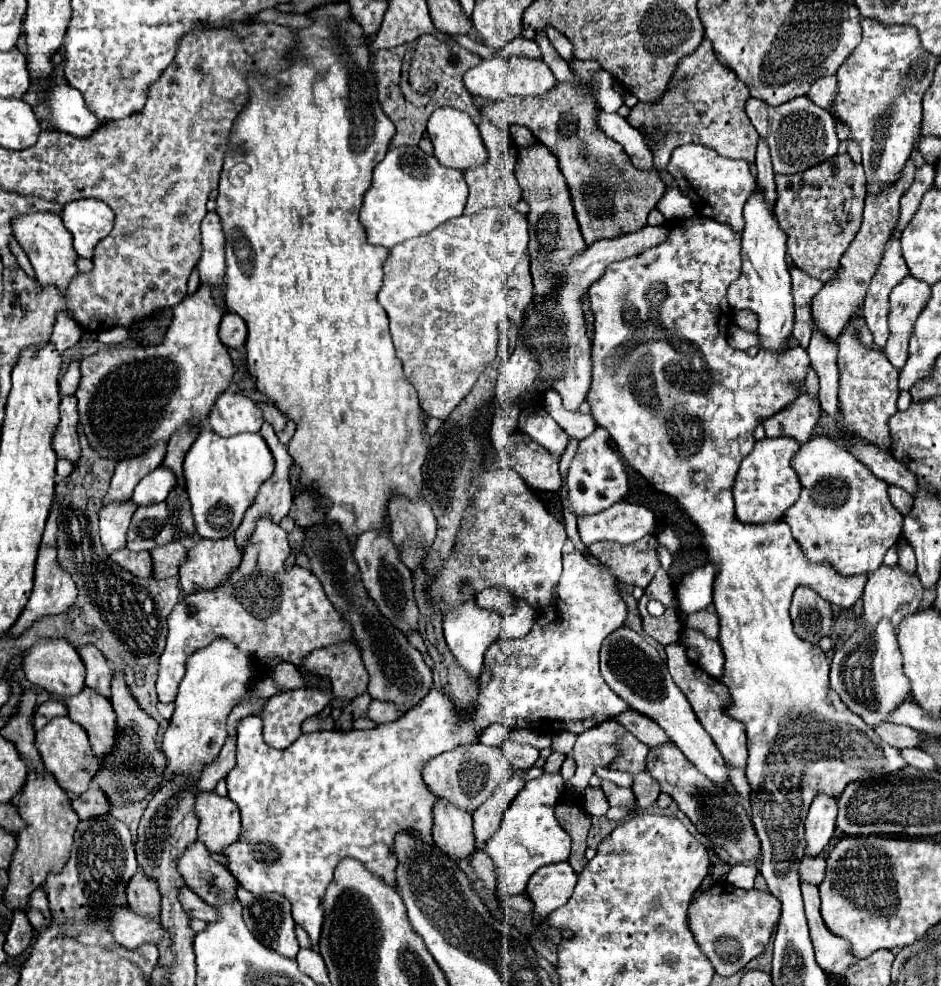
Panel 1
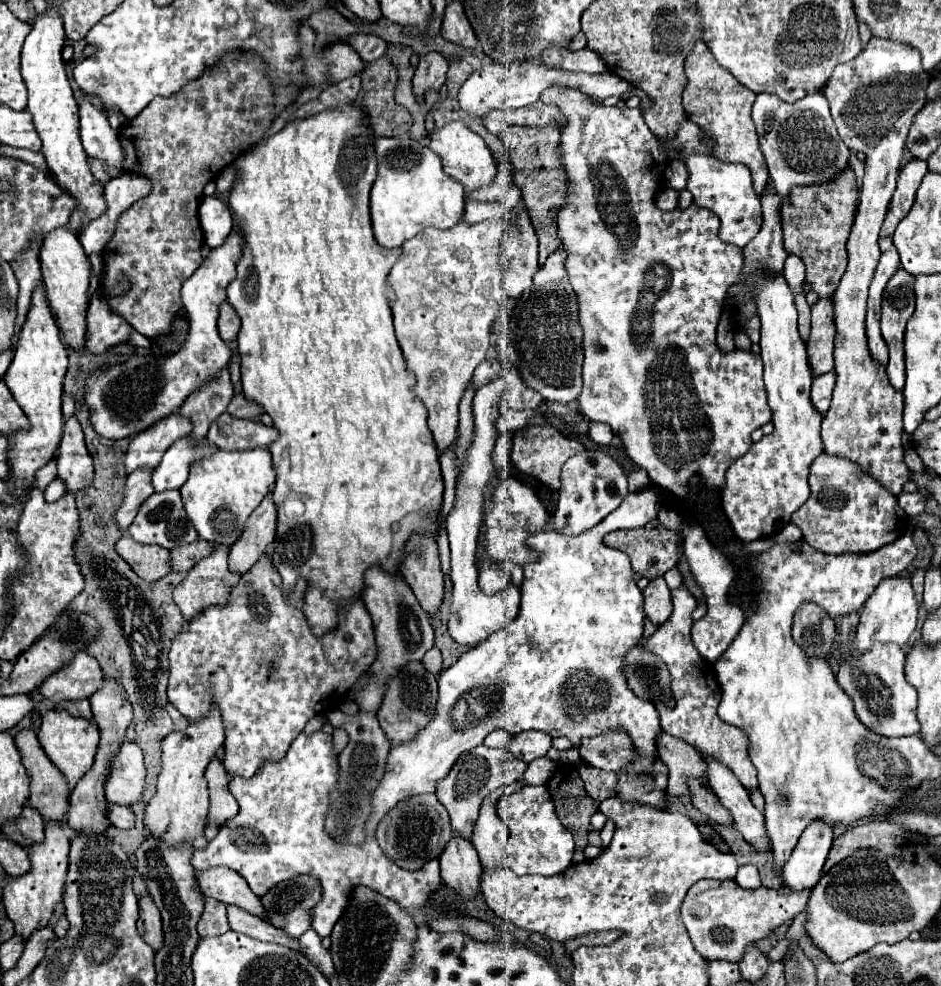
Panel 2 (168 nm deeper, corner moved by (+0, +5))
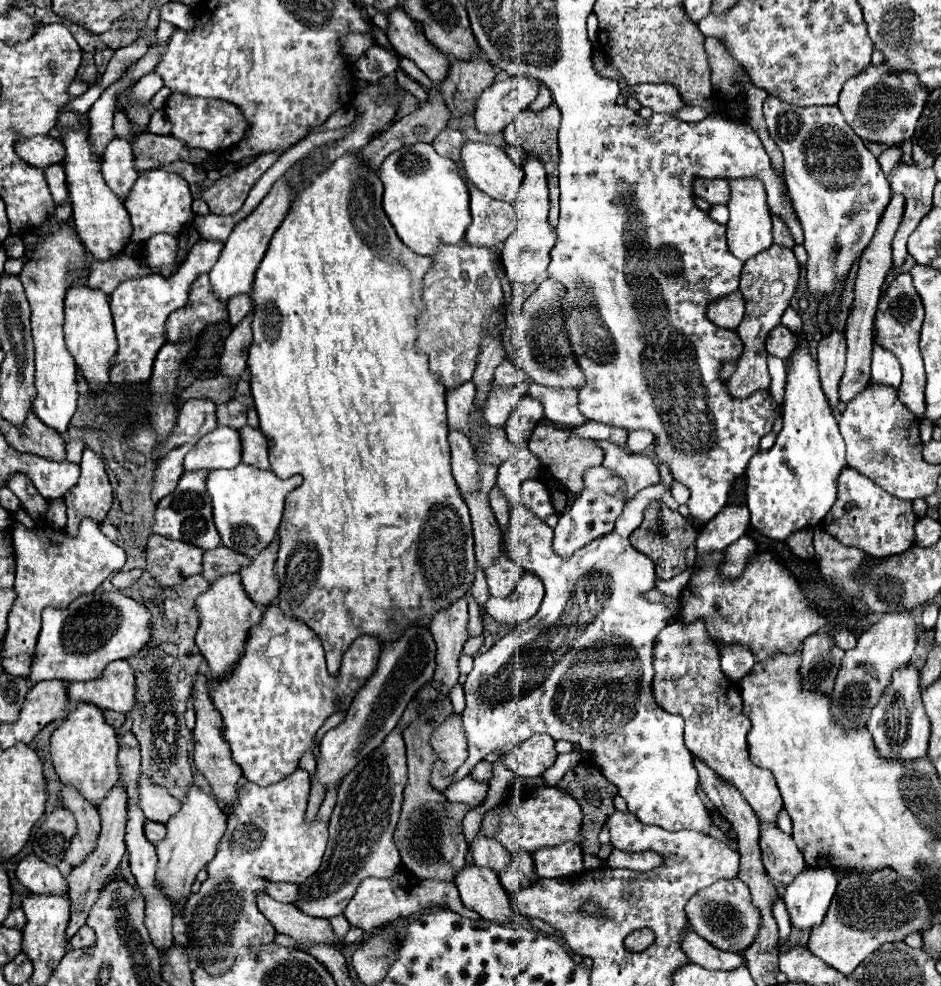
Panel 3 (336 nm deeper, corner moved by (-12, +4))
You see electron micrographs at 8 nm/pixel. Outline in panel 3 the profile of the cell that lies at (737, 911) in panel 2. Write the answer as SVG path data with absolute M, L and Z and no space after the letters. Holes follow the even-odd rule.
M739 878L717 880L715 884L699 890L687 902L685 914L687 914L691 928L701 938L705 938L707 942L711 942L713 946L717 946L725 952L739 952L739 954L745 952L745 948L755 940L757 930L759 930L759 922L761 922L761 914L751 902L749 888Z

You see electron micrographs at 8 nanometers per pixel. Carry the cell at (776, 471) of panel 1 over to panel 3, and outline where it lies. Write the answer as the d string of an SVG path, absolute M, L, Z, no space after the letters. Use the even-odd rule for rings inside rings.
M799 334L799 346L791 354L791 366L787 368L787 386L785 386L785 402L783 402L783 430L777 436L775 446L769 452L757 452L747 466L747 506L751 510L751 526L759 534L785 540L789 534L805 528L817 526L823 516L831 510L837 500L837 478L845 464L845 442L841 438L837 420L833 410L823 396L823 388L819 384L817 362L811 358L809 348Z

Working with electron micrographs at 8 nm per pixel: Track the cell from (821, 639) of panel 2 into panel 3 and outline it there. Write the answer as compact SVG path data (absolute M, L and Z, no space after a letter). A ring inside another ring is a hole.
M819 632L817 636L809 636L803 642L799 666L803 690L831 694L843 654L845 652L833 644L829 634Z

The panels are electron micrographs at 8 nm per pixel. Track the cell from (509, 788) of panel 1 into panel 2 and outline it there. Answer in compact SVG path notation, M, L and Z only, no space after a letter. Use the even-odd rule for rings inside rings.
M485 799L471 837L483 867L503 865L503 849L507 837L509 837L509 829L499 819L497 799Z

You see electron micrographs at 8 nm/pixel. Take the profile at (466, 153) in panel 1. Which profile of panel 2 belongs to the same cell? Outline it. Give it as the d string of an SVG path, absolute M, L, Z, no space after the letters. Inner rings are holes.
M451 121L439 129L435 129L431 133L431 141L429 141L429 149L441 157L443 163L443 171L447 175L451 175L453 179L461 181L465 185L465 191L473 191L481 185L487 185L495 179L497 173L497 163L489 151L489 147L485 145L485 141L471 131L465 123L459 121Z

